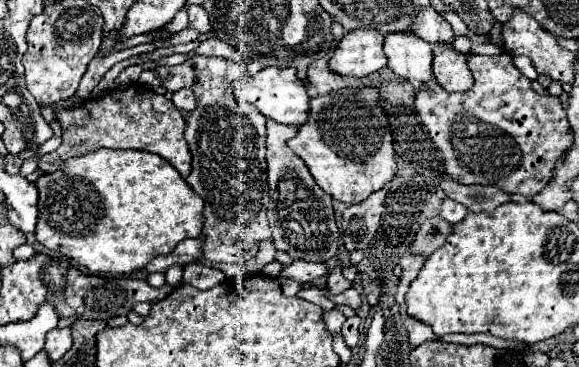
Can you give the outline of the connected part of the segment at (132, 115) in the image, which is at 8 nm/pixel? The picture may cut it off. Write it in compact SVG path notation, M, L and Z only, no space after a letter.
M141 84L109 90L99 100L85 100L83 106L77 108L59 108L55 110L55 120L63 126L63 142L55 152L49 152L37 160L37 168L43 172L55 172L67 158L95 148L147 150L169 160L183 178L191 172L191 152L183 138L185 120L181 112L169 98L147 90Z

